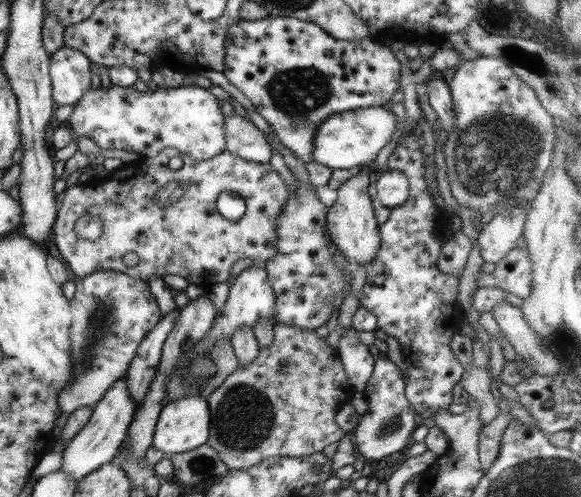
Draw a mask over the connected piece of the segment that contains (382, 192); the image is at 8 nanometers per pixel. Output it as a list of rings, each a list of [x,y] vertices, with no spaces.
[[[387,170],[375,182],[375,194],[384,208],[389,210],[401,207],[408,198],[407,178],[397,170]]]

